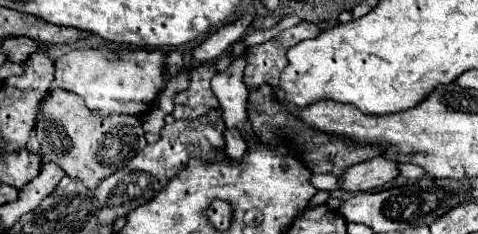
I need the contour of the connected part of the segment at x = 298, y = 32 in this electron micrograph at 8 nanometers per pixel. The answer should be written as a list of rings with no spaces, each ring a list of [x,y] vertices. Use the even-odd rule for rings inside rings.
[[[301,21],[299,25],[285,29],[277,37],[249,47],[247,53],[247,67],[245,67],[245,85],[249,89],[269,83],[271,87],[277,85],[281,71],[287,65],[287,49],[297,45],[303,39],[313,39],[321,33],[321,29],[309,21]]]

